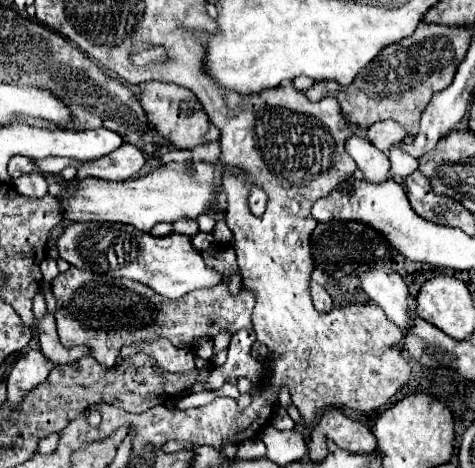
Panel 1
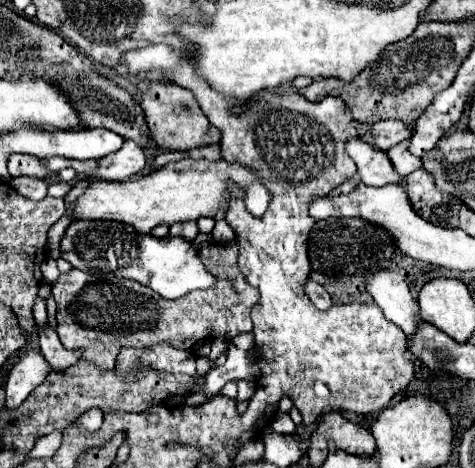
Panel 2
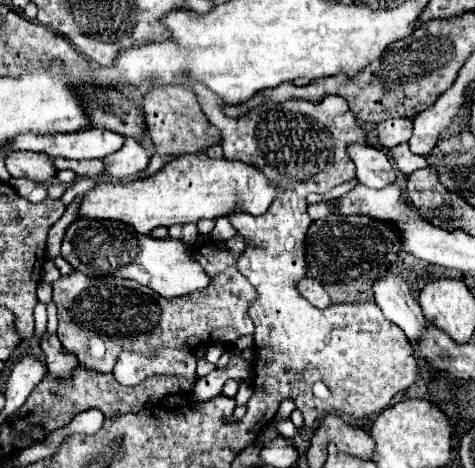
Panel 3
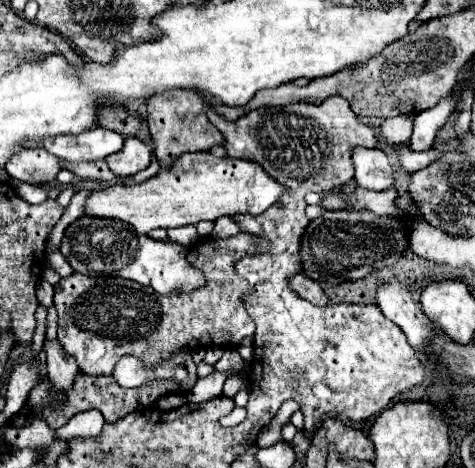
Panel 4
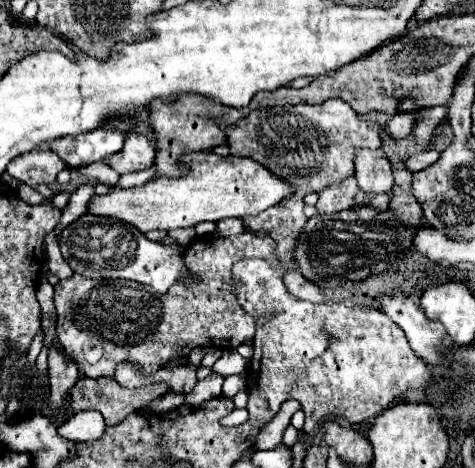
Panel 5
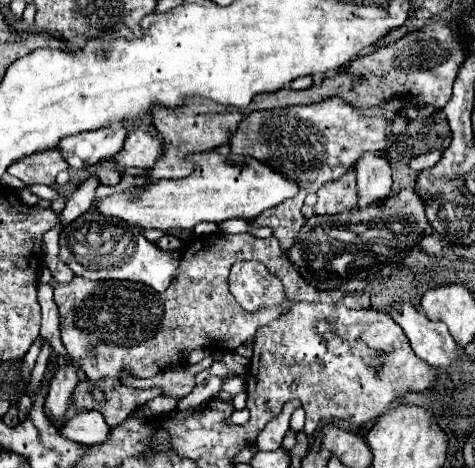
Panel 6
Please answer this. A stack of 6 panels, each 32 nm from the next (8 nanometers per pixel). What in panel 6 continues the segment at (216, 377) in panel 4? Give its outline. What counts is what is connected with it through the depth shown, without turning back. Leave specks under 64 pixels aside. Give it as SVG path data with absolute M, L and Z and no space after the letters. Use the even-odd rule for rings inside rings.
M206 378L202 384L198 384L194 388L194 392L190 396L186 396L184 400L178 402L176 410L190 410L190 408L198 408L200 404L204 404L206 400L210 400L212 396L218 396L218 390L222 386L220 378Z

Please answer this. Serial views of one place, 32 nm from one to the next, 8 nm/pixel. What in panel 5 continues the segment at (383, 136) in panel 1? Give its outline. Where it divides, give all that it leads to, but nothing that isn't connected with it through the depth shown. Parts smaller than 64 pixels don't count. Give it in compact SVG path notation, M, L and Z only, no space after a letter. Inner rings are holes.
M396 114L386 122L386 130L392 138L406 138L412 128L412 116L408 114Z

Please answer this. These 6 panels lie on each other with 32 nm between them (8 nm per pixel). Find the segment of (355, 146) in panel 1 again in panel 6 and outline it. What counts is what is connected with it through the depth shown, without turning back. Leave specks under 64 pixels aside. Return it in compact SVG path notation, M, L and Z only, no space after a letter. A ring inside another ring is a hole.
M368 152L360 156L356 162L358 174L358 208L366 208L376 200L390 196L392 192L392 176L390 164L384 152Z

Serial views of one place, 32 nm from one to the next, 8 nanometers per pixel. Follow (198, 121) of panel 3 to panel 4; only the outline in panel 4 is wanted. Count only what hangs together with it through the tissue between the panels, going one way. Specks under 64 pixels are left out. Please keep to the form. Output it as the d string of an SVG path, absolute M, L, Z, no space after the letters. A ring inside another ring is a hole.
M172 92L172 96L154 96L146 104L148 126L154 140L154 154L158 158L160 170L172 168L174 160L184 152L202 152L212 146L224 144L222 132L208 120L204 98L196 92Z

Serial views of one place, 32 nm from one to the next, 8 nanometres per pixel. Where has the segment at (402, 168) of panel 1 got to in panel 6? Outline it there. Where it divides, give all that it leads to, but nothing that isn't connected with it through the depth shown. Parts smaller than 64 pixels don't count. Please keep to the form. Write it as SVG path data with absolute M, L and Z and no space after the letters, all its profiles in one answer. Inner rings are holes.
M430 150L430 152L424 152L424 154L412 156L410 166L412 166L412 170L422 172L422 170L426 170L426 168L436 166L436 164L440 162L440 158L442 158L442 152L440 152L440 150Z

